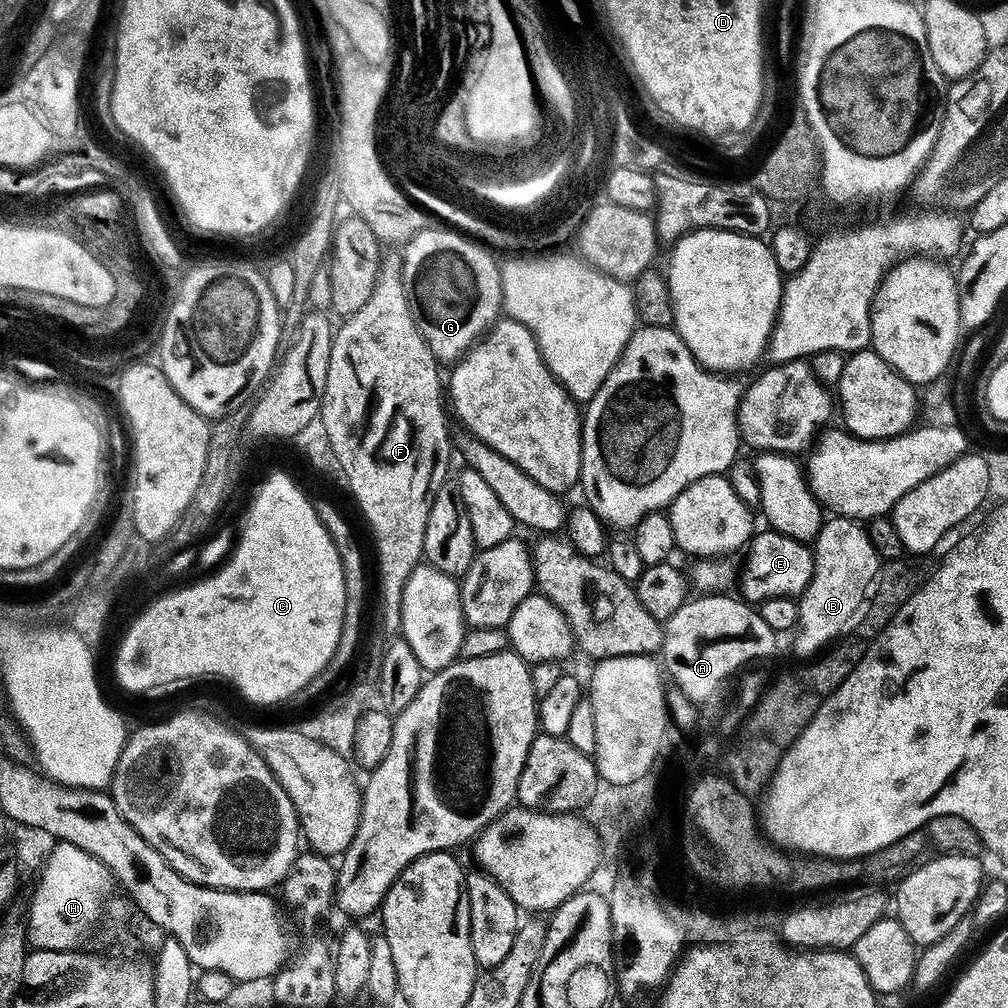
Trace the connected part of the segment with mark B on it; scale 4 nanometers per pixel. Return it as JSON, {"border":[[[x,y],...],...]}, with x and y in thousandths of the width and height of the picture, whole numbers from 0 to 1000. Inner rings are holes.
{"border":[[[836,512],[825,513],[818,517],[816,526],[808,537],[807,552],[809,554],[809,571],[804,581],[798,586],[792,597],[792,620],[793,625],[787,630],[788,647],[799,655],[811,652],[817,644],[820,644],[831,634],[835,635],[850,628],[854,619],[859,615],[862,607],[861,587],[873,569],[873,550],[859,530],[854,519],[839,515]]]}

